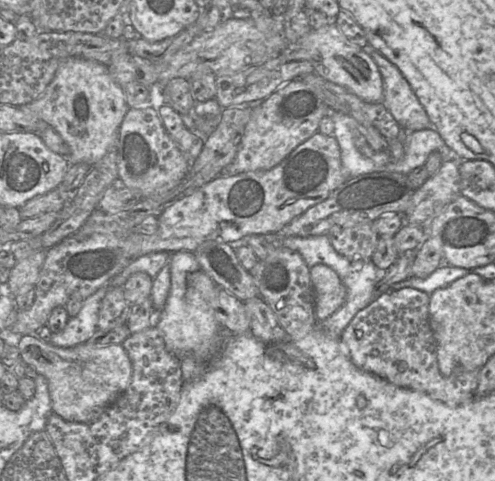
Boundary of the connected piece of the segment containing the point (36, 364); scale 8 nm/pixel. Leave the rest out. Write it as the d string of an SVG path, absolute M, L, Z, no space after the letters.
M37 334L15 338L21 359L44 376L52 402L52 411L69 422L89 423L98 419L132 379L132 363L122 344L96 346L87 342L64 348L37 338Z

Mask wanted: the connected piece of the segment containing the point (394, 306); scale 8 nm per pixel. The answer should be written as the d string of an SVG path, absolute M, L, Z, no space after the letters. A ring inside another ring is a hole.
M414 288L387 291L360 310L339 337L352 363L360 370L376 375L398 387L415 390L450 407L462 405L475 397L478 374L463 371L445 376L441 373L436 342L429 323L429 295Z

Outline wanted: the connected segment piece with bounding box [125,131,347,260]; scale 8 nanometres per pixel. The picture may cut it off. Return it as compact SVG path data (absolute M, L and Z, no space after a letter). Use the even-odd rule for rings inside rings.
M317 131L271 169L240 174L221 174L209 183L194 190L191 194L174 201L159 214L159 226L154 234L133 232L127 236L125 247L132 260L135 260L142 255L153 252L193 252L207 240L216 240L235 245L235 242L249 235L276 235L294 218L310 207L324 201L345 180L347 179L345 179L340 148L336 138L333 135L325 135Z

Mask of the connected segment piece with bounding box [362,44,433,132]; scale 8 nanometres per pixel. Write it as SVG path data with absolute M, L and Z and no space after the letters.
M371 45L362 47L377 64L383 80L381 103L405 132L431 129L432 123L400 70Z

